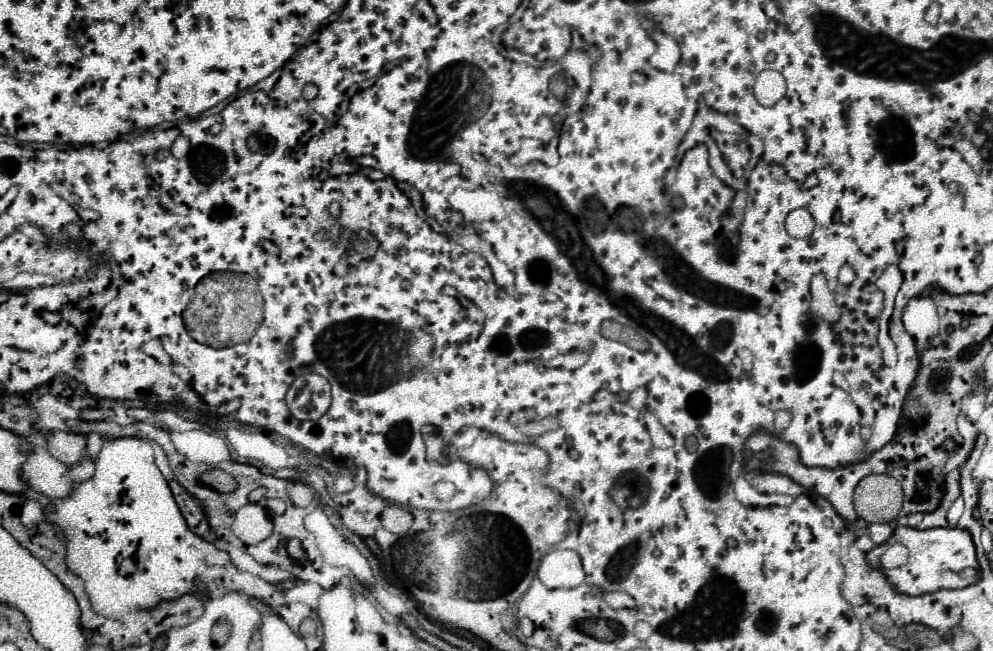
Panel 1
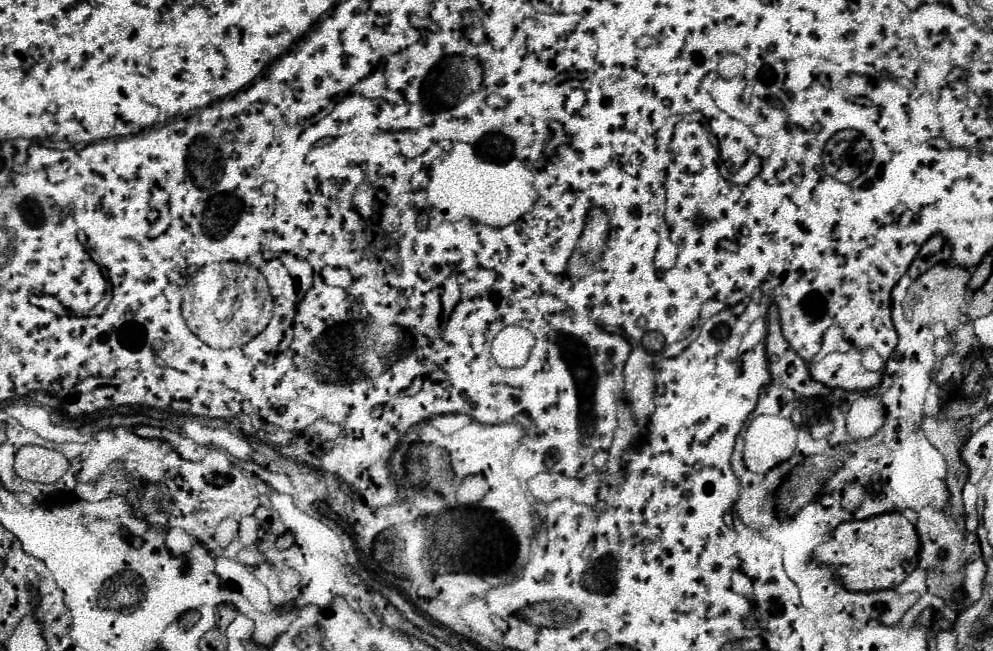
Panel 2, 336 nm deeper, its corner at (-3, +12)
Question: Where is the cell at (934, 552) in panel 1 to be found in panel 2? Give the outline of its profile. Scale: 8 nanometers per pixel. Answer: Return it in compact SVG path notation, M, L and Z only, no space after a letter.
M891 512L839 524L831 538L813 552L813 558L831 566L847 590L871 592L897 588L917 568L919 548L921 542L915 526L901 512Z

